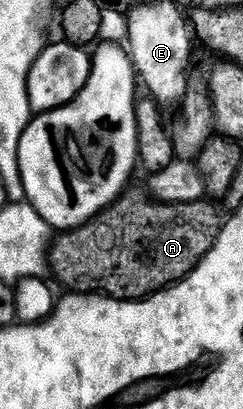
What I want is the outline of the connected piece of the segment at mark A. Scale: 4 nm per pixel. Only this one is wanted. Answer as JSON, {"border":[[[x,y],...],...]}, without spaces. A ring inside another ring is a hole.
{"border":[[[128,190],[121,195],[120,199],[113,204],[109,204],[95,220],[88,221],[87,224],[81,224],[79,228],[64,230],[59,233],[60,236],[51,241],[50,251],[47,253],[46,260],[50,265],[50,272],[56,275],[56,280],[60,284],[65,284],[65,289],[75,290],[80,294],[96,294],[100,293],[111,296],[114,300],[145,300],[146,297],[154,295],[156,292],[162,292],[165,288],[170,288],[174,284],[179,284],[181,280],[187,278],[192,271],[196,269],[202,262],[202,258],[206,258],[206,254],[210,254],[210,250],[214,246],[214,242],[218,238],[222,227],[222,212],[219,207],[216,208],[207,199],[196,200],[193,204],[166,204],[157,202],[155,199],[147,198],[140,192],[132,192]]]}

